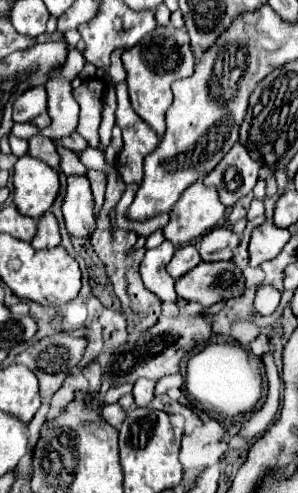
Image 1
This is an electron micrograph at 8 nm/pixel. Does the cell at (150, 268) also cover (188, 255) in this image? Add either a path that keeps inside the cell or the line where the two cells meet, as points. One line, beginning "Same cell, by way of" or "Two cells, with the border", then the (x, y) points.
Two cells, with the border (175, 279), (166, 270), (166, 266), (174, 257), (174, 252), (177, 250), (177, 247)

